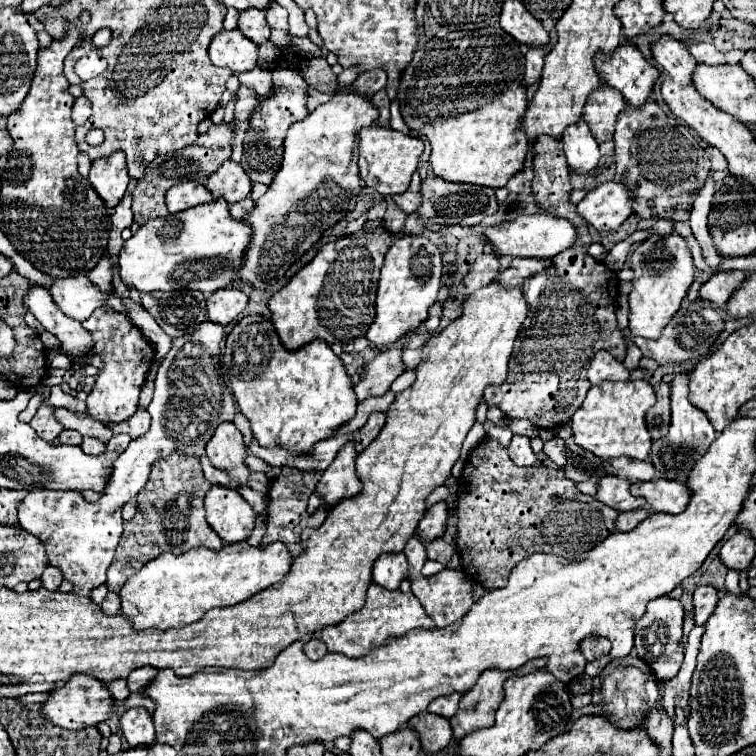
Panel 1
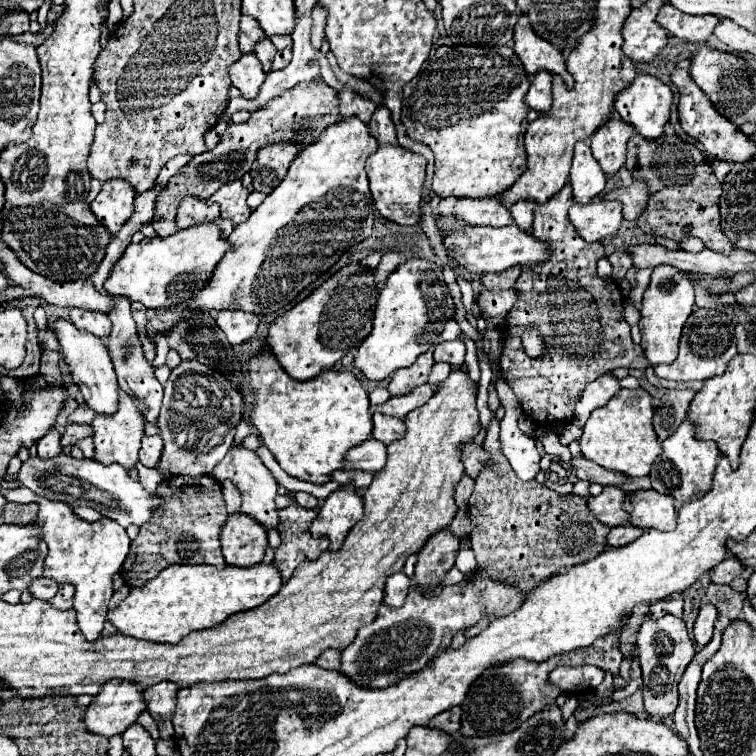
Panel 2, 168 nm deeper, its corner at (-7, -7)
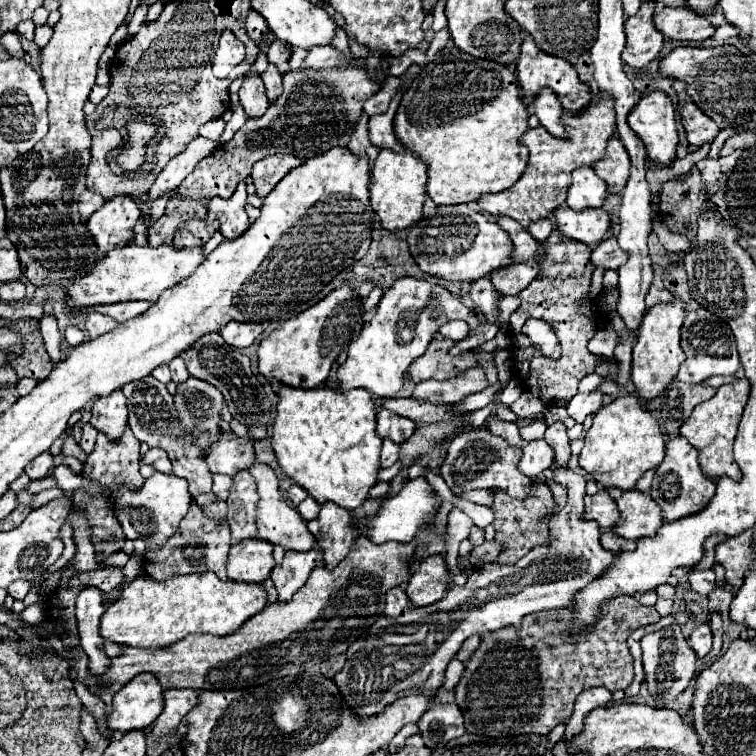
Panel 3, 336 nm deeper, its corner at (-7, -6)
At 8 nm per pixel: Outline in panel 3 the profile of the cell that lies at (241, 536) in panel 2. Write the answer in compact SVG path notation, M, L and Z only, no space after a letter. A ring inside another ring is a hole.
M248 539L230 547L226 571L228 579L238 583L264 583L274 565L272 545L260 539Z

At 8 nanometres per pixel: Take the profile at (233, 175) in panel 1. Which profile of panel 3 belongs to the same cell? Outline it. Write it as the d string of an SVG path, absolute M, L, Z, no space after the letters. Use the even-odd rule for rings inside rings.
M243 180L230 199L212 199L210 201L206 223L218 221L220 233L224 235L224 239L240 237L250 227L250 219L244 209L247 197L246 182Z

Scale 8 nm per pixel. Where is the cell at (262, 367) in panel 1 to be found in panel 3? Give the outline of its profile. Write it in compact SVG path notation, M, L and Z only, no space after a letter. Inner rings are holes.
M282 385L278 393L274 435L270 441L282 471L300 487L304 487L320 505L332 501L348 511L356 511L368 499L368 491L378 483L382 439L376 433L376 405L372 401L372 395L364 389L342 393L340 389L326 387L292 389Z

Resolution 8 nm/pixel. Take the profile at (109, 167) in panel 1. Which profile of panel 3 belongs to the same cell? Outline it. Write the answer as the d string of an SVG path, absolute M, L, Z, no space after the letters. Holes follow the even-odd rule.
M120 195L106 201L88 221L88 231L94 237L98 253L128 245L134 239L134 227L140 215L138 203L132 197Z

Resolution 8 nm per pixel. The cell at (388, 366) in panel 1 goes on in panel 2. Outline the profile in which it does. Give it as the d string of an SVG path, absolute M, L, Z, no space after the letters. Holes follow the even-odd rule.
M432 348L424 354L420 354L416 358L416 362L408 368L400 368L390 376L390 384L388 384L388 392L392 396L400 396L400 394L408 394L412 392L416 386L426 384L430 368L432 368L434 360L432 360Z

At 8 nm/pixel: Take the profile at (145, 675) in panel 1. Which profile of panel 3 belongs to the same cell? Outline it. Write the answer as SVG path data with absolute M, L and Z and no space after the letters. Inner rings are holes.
M168 689L164 691L164 711L156 719L152 733L148 735L150 741L160 741L164 735L174 731L180 719L198 705L198 691L196 689Z

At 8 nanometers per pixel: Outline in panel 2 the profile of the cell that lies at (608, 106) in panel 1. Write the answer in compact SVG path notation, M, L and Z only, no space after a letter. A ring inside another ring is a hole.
M608 118L590 138L590 148L606 174L618 172L626 162L626 142L634 134L632 124Z

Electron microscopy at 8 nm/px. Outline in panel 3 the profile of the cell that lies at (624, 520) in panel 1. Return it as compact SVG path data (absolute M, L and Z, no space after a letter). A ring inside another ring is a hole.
M606 531L606 533L602 533L602 537L600 537L600 543L602 543L602 547L604 549L608 549L608 551L612 551L612 553L624 553L624 551L634 551L634 547L636 547L636 541L630 541L630 539L620 539L616 533L612 533L612 531Z

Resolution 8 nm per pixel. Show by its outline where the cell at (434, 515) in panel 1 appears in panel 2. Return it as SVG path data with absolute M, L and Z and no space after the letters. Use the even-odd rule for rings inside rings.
M448 528L432 534L432 538L418 552L414 582L424 590L434 590L442 582L444 574L454 566L458 546L458 538Z

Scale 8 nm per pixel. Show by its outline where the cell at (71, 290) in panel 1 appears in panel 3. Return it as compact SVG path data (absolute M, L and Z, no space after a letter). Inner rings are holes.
M90 311L88 319L86 319L86 331L90 333L90 337L100 337L100 335L112 331L116 325L118 323L112 317L96 313L96 311Z

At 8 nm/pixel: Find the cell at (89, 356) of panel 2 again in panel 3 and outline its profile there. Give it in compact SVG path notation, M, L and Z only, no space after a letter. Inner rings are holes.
M114 391L112 395L108 395L108 399L96 399L96 403L92 405L90 423L100 433L104 433L110 441L120 439L126 429L126 423L128 423L124 393Z

